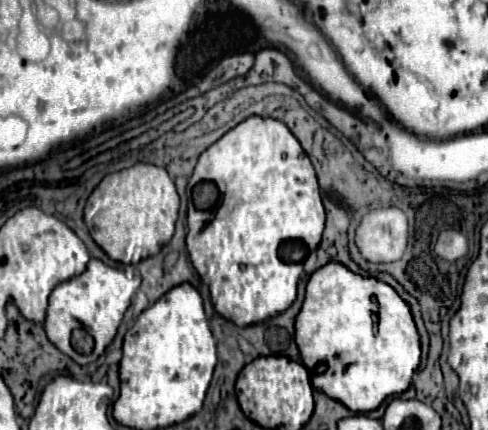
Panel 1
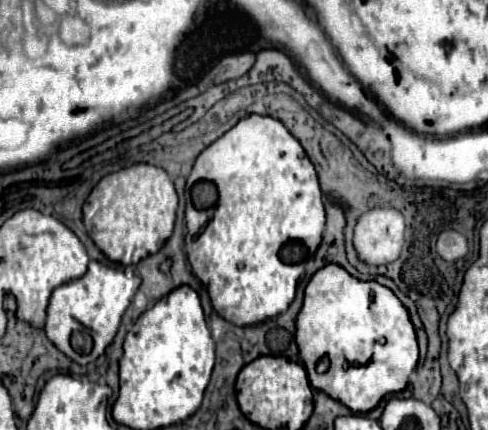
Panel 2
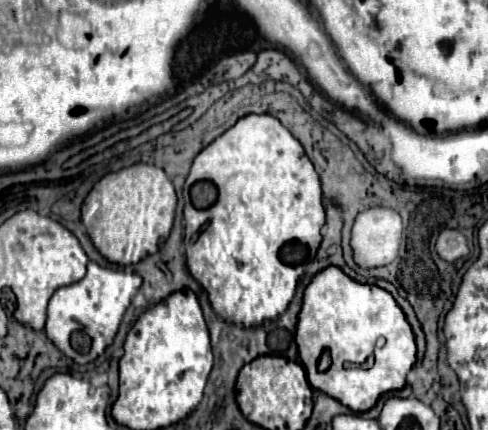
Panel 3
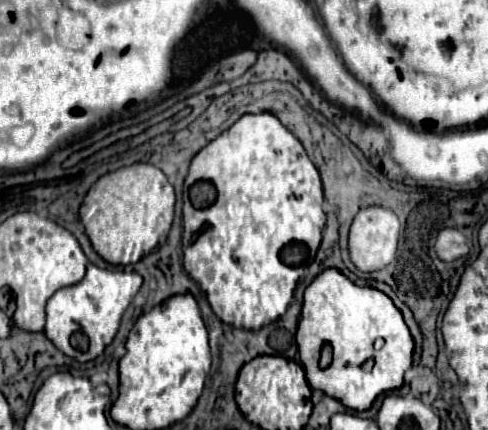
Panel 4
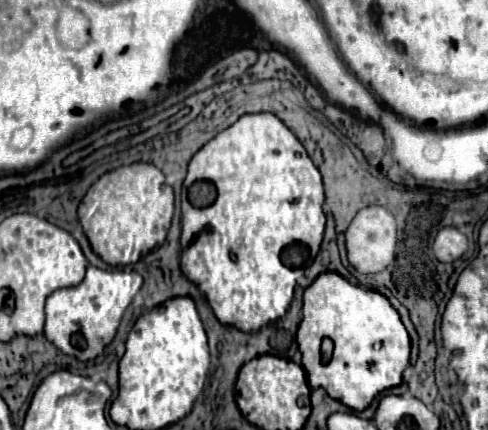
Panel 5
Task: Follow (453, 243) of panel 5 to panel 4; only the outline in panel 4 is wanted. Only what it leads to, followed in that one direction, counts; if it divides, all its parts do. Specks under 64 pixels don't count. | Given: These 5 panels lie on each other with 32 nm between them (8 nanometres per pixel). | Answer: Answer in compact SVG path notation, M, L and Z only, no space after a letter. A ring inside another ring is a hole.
M444 228L438 234L436 240L436 254L444 262L454 262L456 258L462 258L468 254L466 238L456 228Z

